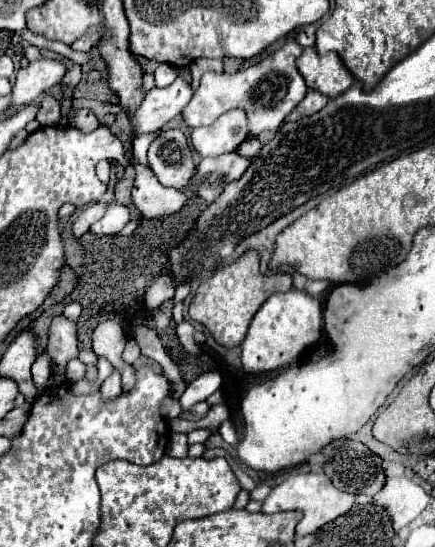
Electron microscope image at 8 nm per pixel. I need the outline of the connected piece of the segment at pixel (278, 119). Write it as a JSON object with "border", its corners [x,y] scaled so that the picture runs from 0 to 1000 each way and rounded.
{"border":[[[662,75],[648,90],[616,101],[589,119],[575,119],[566,126],[552,126],[543,133],[492,133],[478,130],[464,137],[460,159],[446,166],[437,188],[418,199],[418,218],[432,232],[460,232],[483,229],[501,210],[529,203],[529,199],[561,199],[570,218],[570,250],[593,250],[611,239],[639,239],[639,232],[653,225],[657,210],[680,196],[690,181],[699,181],[708,159],[699,152],[699,141],[680,126],[680,104],[694,97],[694,86],[680,75]]]}

